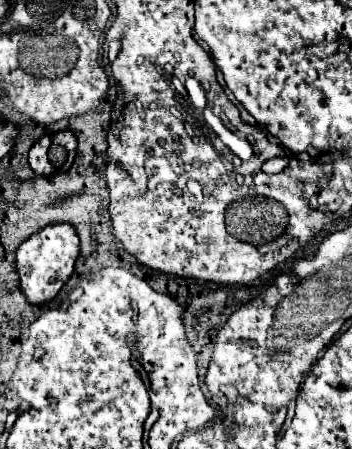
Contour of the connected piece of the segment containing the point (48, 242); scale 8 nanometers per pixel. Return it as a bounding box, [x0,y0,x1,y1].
[16,224,80,304]

